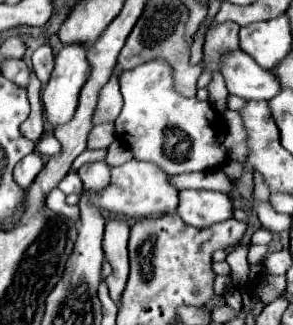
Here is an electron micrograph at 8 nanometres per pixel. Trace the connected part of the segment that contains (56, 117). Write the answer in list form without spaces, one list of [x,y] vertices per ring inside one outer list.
[[[65,45],[55,57],[55,69],[43,91],[45,115],[53,127],[69,123],[77,109],[81,85],[89,75],[85,53],[87,49],[81,45]]]

